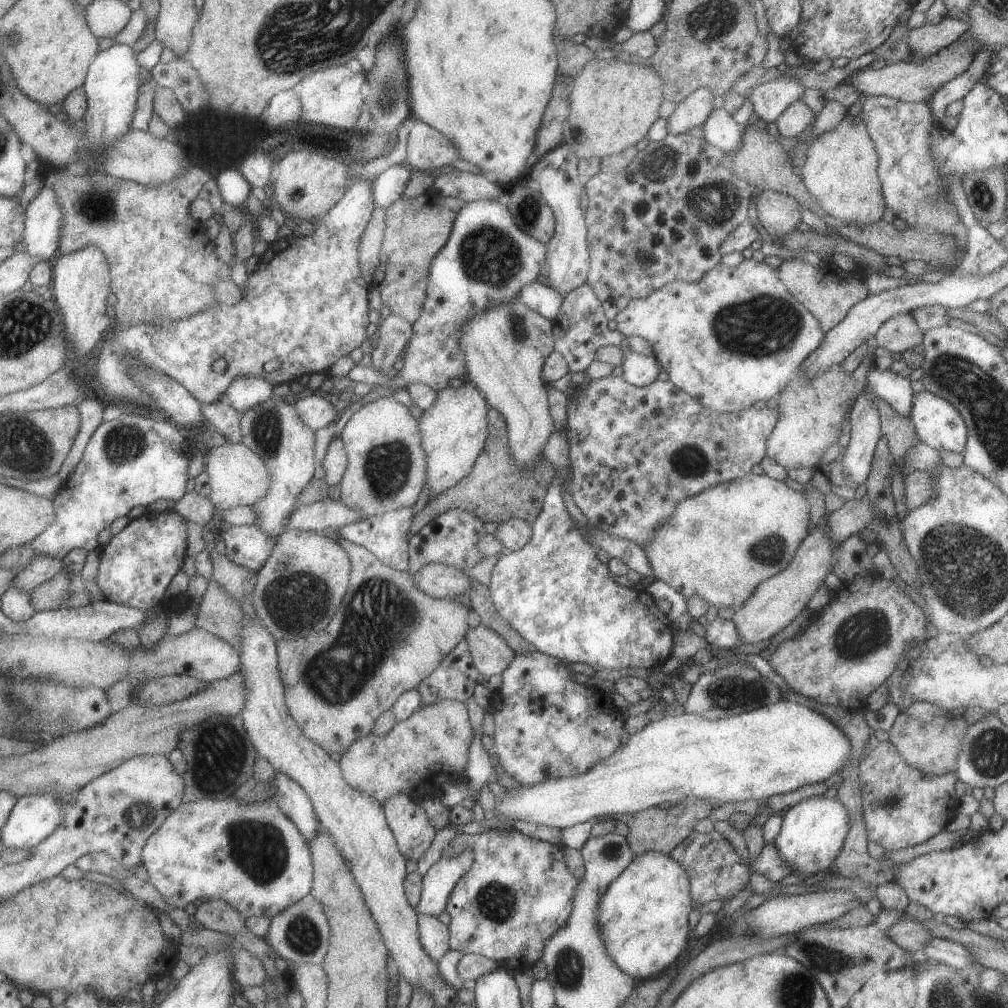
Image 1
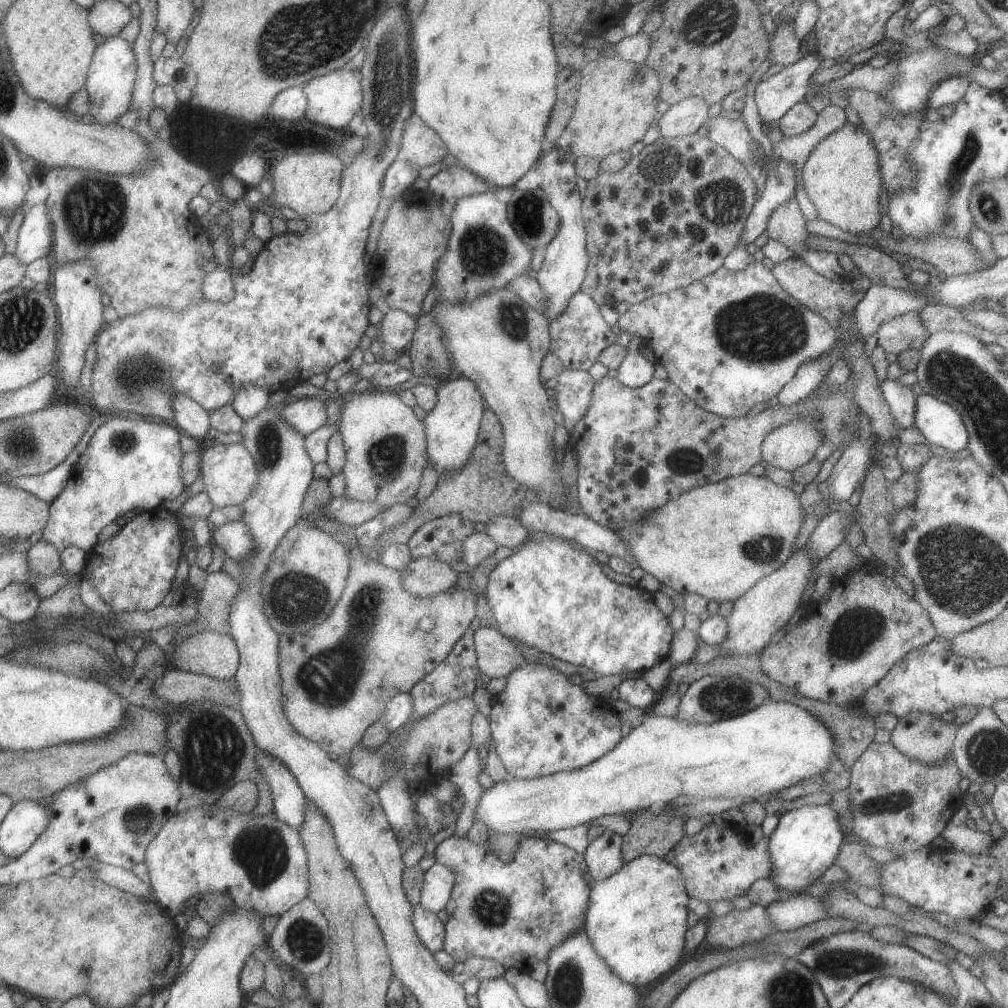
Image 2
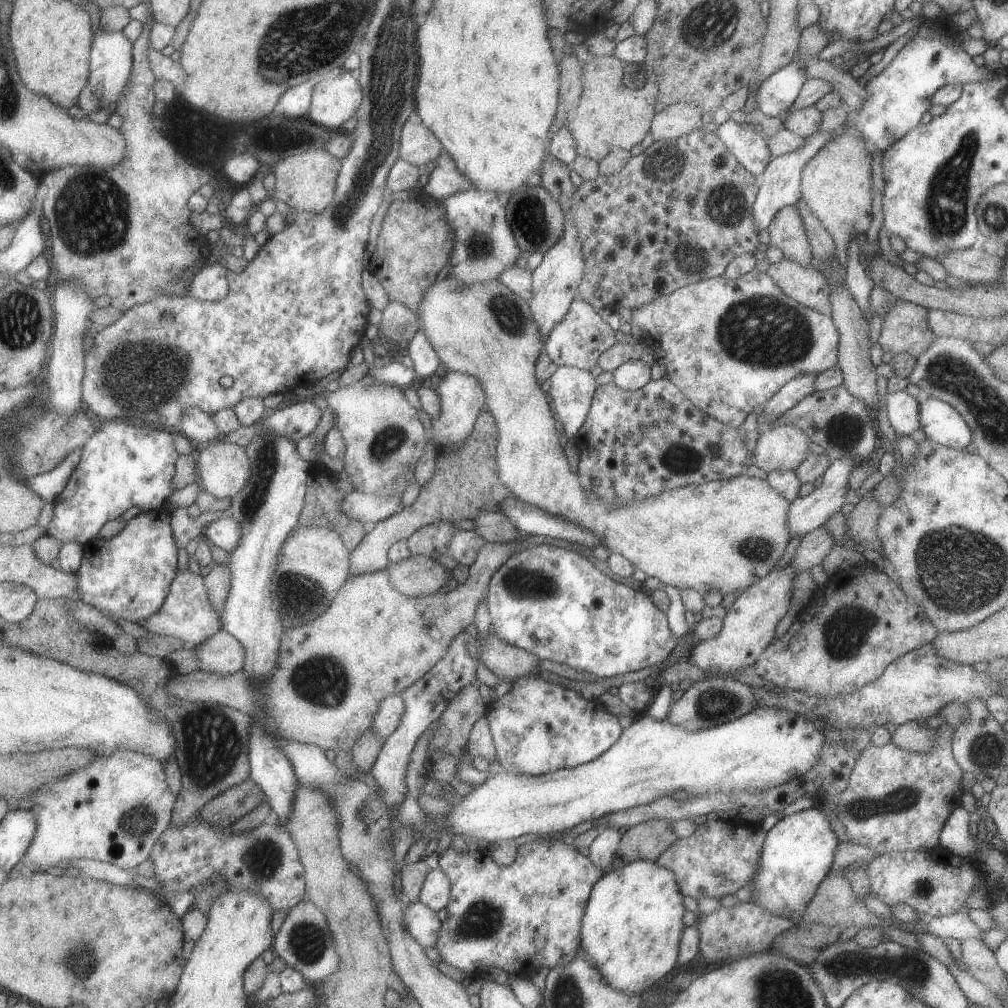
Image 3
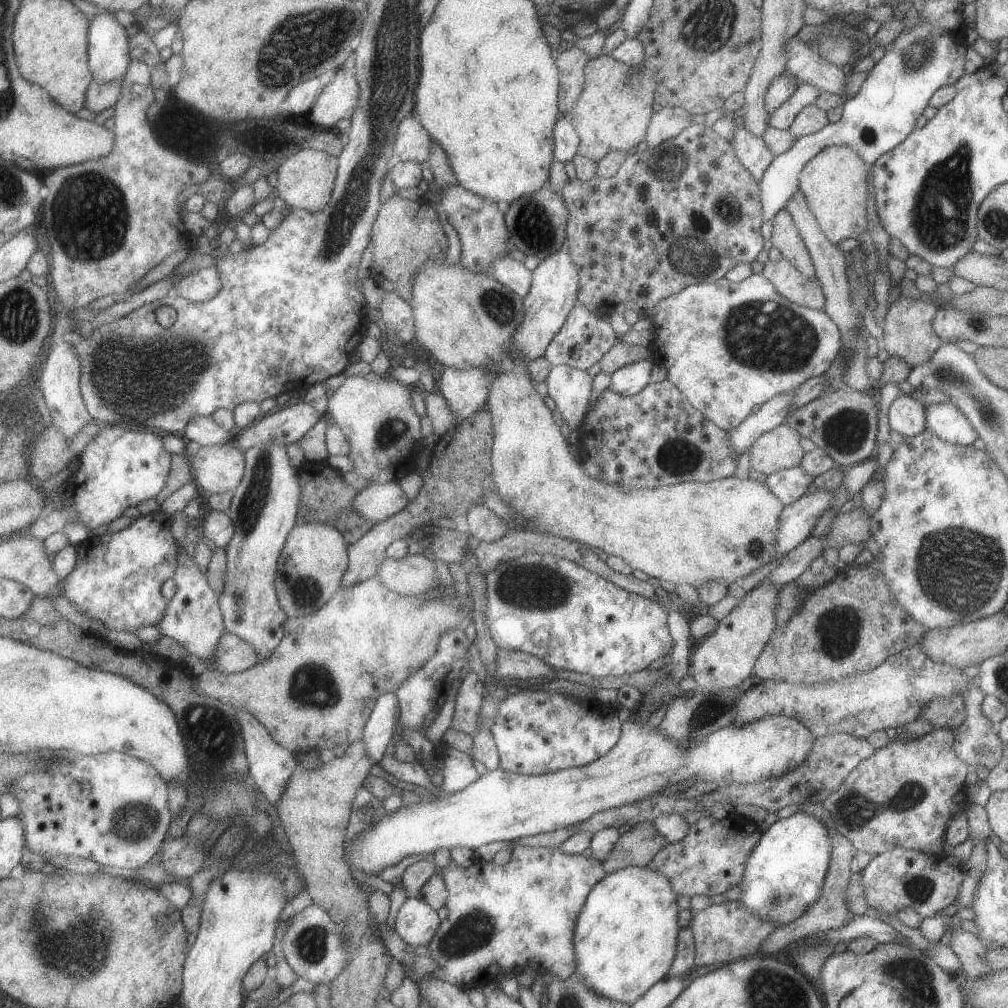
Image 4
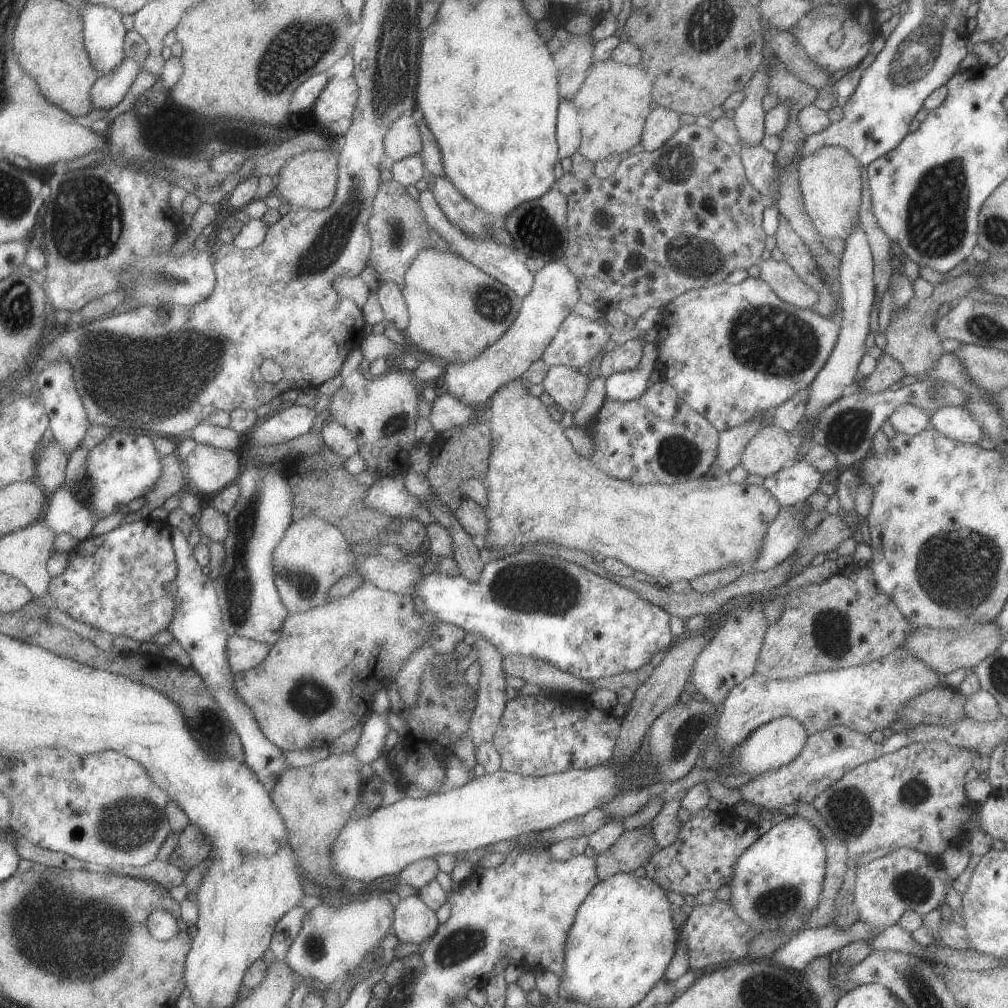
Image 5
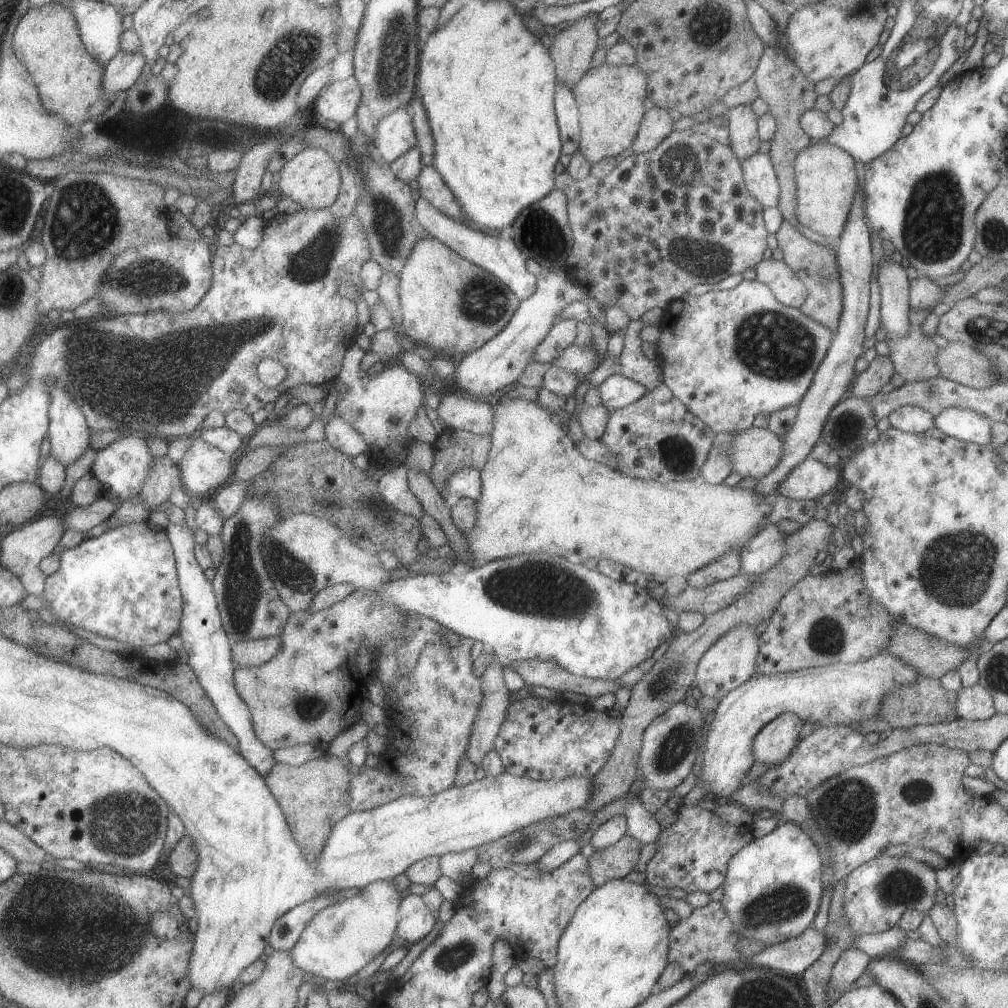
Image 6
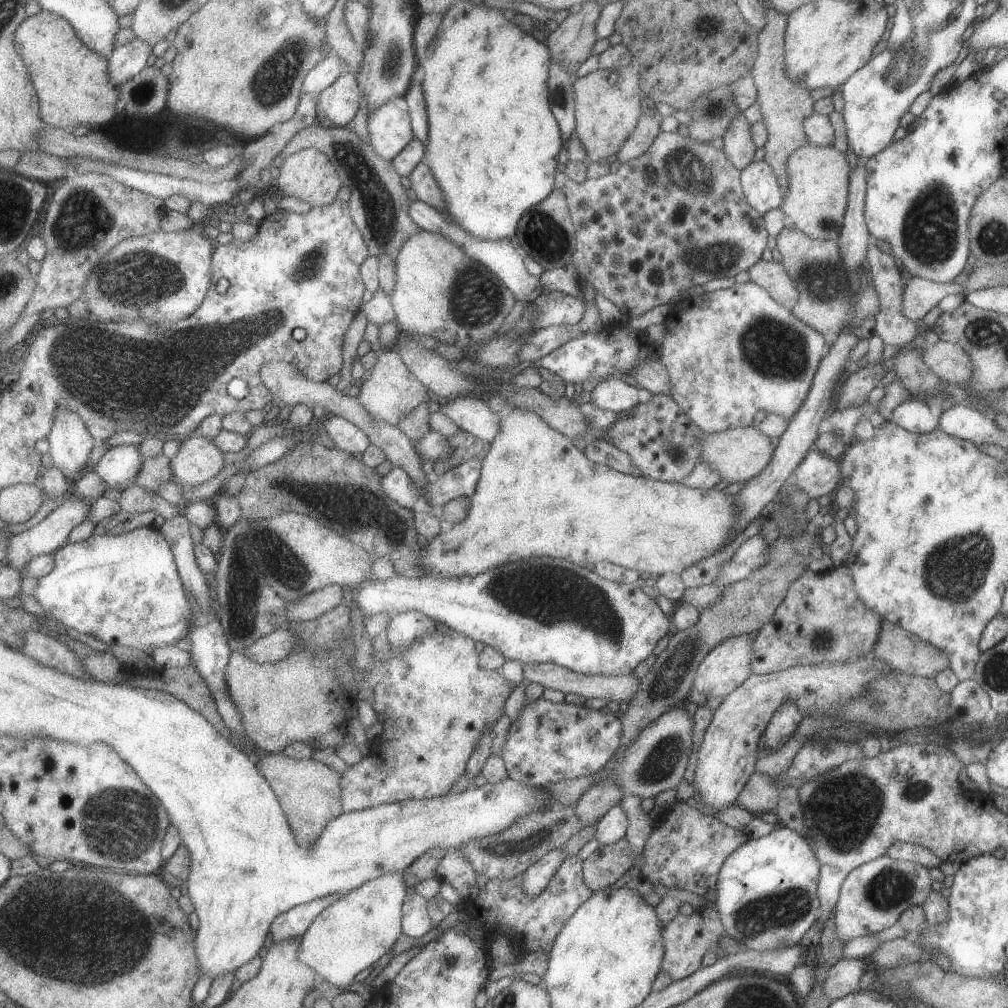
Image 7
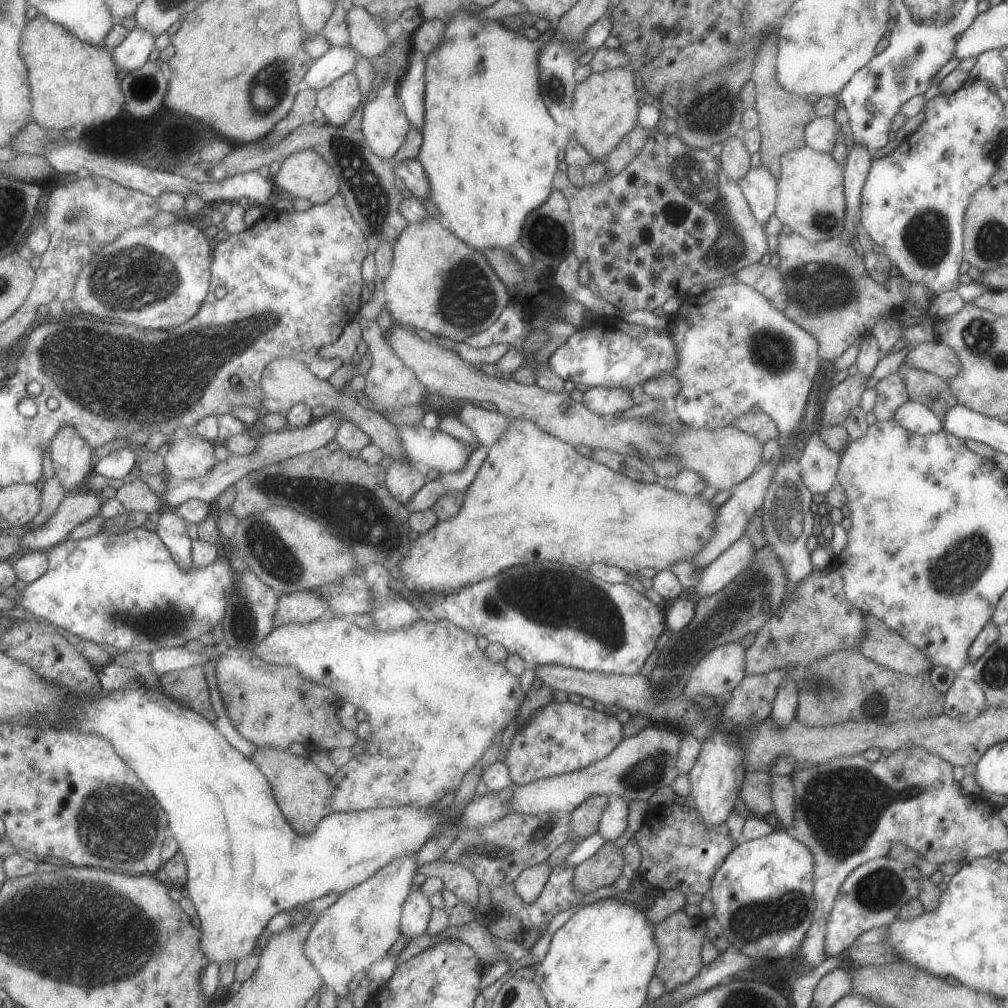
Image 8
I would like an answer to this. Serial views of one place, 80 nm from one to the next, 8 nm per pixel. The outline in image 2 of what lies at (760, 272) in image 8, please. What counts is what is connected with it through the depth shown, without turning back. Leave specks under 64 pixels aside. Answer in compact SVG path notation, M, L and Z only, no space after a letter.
M789 258L775 263L770 270L779 286L790 294L800 305L821 315L829 326L837 330L842 317L854 309L854 306L863 298L864 292L851 287L849 280L833 281L815 273L802 259Z

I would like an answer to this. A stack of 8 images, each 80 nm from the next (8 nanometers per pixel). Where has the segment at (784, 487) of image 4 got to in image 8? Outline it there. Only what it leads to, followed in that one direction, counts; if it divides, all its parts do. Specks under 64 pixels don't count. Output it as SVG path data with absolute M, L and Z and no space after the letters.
M817 431L810 435L803 446L796 460L802 483L811 494L825 495L836 482L841 452L833 452L825 446Z

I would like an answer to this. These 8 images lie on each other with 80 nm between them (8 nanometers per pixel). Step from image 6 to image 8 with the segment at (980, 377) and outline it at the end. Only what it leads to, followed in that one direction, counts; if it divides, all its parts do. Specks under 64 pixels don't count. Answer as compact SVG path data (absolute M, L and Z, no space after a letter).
M937 340L915 344L903 361L946 381L953 378L960 369L958 356L954 354L953 349Z

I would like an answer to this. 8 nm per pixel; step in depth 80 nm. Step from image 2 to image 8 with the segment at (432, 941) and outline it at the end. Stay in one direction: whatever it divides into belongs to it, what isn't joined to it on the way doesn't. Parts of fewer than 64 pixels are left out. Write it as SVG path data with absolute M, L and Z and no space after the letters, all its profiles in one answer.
M413 887L402 904L400 931L405 937L415 939L426 932L432 907L427 897Z

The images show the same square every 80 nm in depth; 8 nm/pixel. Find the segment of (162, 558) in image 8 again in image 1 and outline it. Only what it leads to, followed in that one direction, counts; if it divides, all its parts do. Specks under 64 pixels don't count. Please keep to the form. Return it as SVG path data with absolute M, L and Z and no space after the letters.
M174 509L160 514L146 512L129 521L99 549L99 565L94 581L107 601L146 611L165 603L165 589L181 568L186 556L186 520Z

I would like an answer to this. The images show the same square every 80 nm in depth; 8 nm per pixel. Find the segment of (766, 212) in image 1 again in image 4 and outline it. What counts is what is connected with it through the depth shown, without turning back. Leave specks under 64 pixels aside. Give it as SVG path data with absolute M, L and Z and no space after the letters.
M781 209L771 220L769 241L772 247L777 248L782 258L790 262L805 278L815 277L812 260L789 213Z

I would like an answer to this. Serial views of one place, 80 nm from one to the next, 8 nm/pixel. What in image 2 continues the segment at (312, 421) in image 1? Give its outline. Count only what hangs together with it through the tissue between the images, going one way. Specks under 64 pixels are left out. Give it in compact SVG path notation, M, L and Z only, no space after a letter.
M298 398L286 406L280 406L284 421L298 433L308 435L326 424L326 405L319 398Z

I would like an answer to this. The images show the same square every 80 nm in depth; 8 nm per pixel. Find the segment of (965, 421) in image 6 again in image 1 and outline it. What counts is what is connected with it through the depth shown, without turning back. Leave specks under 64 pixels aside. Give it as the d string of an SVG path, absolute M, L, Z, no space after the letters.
M929 391L913 393L909 420L920 442L935 450L964 451L967 427L959 411L944 398Z

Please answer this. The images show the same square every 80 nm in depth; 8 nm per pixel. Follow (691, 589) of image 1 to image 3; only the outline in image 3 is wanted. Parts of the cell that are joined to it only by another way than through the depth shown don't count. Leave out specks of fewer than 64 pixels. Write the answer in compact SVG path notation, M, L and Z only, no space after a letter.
M446 276L434 281L423 293L417 312L420 329L446 370L471 375L480 382L485 393L484 409L493 415L498 434L494 456L497 476L511 497L579 523L597 535L609 552L624 556L635 569L677 590L693 589L702 595L711 592L717 598L729 592L739 594L779 562L790 540L786 521L790 502L773 490L765 479L742 473L702 485L685 485L641 500L627 501L617 507L611 502L599 501L597 496L583 490L576 473L569 470L559 445L549 396L541 391L535 376L536 360L543 351L544 338L530 318L528 304L503 283L495 280L459 287L454 279Z

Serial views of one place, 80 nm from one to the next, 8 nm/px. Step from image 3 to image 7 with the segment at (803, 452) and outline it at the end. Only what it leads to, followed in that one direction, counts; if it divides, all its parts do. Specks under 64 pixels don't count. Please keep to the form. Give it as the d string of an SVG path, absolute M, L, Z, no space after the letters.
M755 427L727 429L720 433L704 434L701 441L700 460L705 461L719 476L720 480L746 483L761 472L773 456L771 439Z

